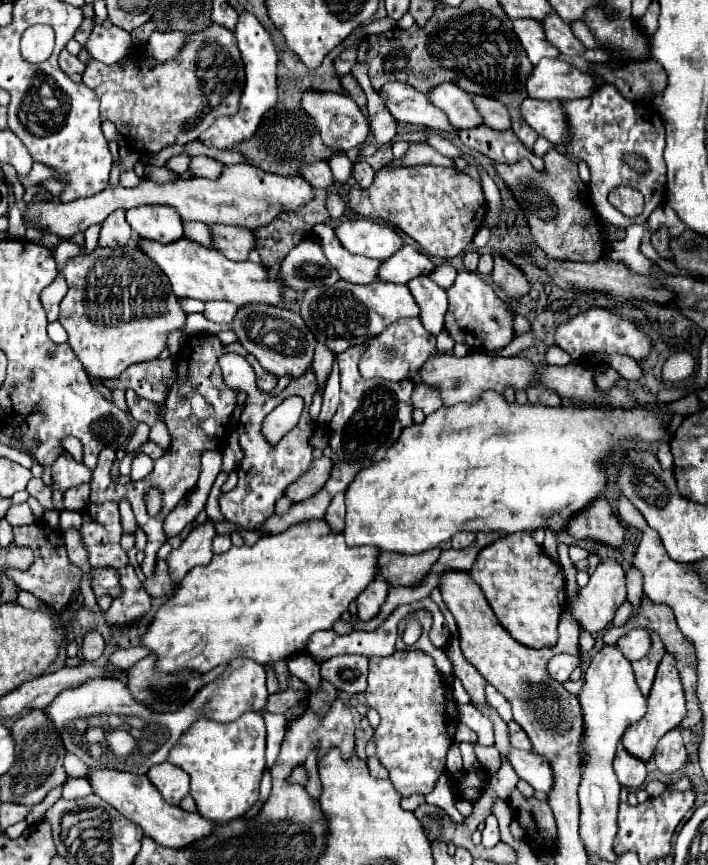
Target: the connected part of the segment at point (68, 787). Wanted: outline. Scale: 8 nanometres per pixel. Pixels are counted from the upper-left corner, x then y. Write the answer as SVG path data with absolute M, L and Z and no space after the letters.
M67 776L67 780L63 782L63 798L67 800L75 800L75 798L83 798L87 794L91 794L91 786L85 778L71 778Z

